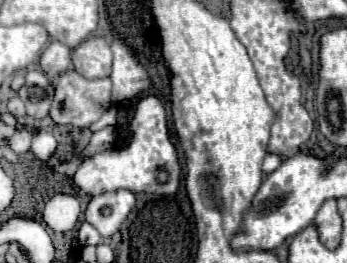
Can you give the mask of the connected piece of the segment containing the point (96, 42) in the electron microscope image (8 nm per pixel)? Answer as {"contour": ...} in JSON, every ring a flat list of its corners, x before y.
{"contour":[[88,37,72,49,72,63,86,79,108,77,112,71,112,51,102,37]]}

